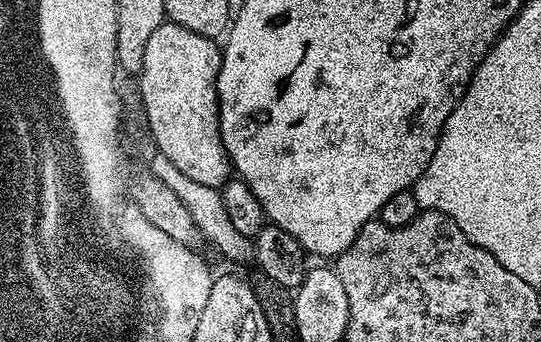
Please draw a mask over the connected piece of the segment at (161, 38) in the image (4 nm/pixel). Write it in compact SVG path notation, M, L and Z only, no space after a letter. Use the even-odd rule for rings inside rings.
M165 20L161 26L154 28L154 36L150 36L146 43L146 60L142 60L138 75L141 100L150 132L157 142L159 157L170 160L177 172L188 180L217 188L223 187L230 178L230 163L220 139L216 105L216 73L220 71L221 53L221 47L213 39L198 36L198 32L190 32L190 28Z

